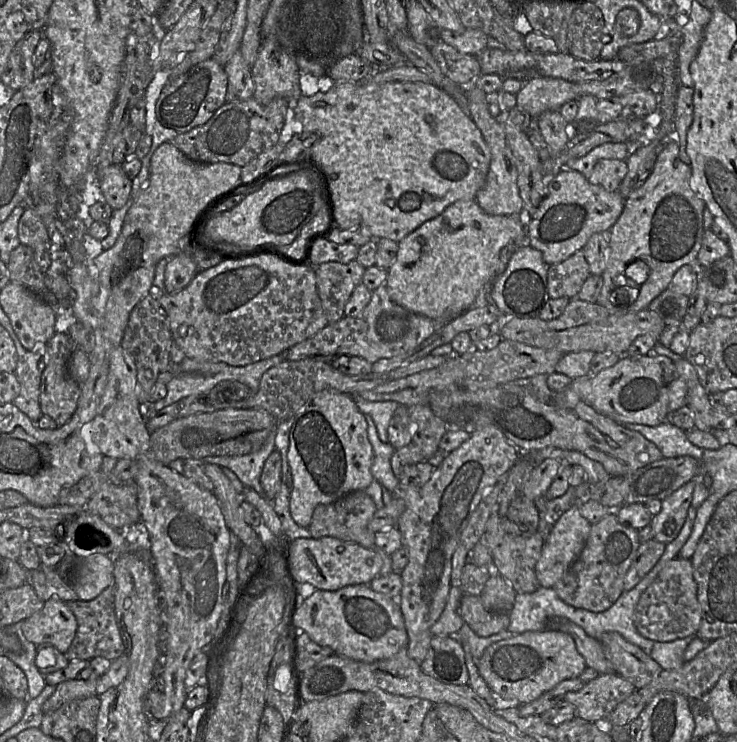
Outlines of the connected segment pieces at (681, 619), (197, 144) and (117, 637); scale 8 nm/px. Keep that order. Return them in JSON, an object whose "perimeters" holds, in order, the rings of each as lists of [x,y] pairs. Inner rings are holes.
{"perimeters":[[[[676,557],[662,568],[644,591],[634,610],[634,624],[645,638],[669,642],[696,635],[701,623],[701,606],[697,598],[697,583],[689,559]]],[[[254,97],[226,102],[205,124],[179,133],[171,143],[196,162],[228,163],[243,167],[278,143],[287,109],[288,101],[283,97],[276,97],[268,104],[261,104]]],[[[114,585],[105,588],[92,600],[75,600],[64,603],[68,605],[77,620],[76,634],[68,651],[64,654],[69,662],[91,660],[94,657],[103,657],[113,661],[124,653],[124,644],[115,616]]]]}

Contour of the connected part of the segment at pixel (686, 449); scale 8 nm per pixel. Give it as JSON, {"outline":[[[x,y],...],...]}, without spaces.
{"outline":[[[664,422],[658,426],[625,423],[626,428],[635,430],[654,443],[665,458],[691,456],[702,463],[704,449],[692,444],[686,431],[675,425]]]}

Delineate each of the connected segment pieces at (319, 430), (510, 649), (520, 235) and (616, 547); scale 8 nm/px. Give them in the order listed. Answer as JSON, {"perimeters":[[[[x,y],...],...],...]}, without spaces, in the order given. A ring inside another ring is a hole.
{"perimeters":[[[[326,389],[318,392],[289,419],[293,420],[287,454],[289,469],[293,476],[290,514],[297,525],[309,528],[316,506],[333,503],[351,492],[364,491],[372,483],[373,448],[367,436],[365,415],[357,407],[355,397],[337,390]]],[[[545,629],[512,635],[487,647],[478,660],[478,671],[503,704],[525,704],[539,698],[563,680],[577,678],[587,667],[573,637]]],[[[458,200],[433,219],[425,221],[422,225],[409,233],[401,241],[398,242],[398,251],[394,263],[387,270],[386,289],[391,300],[405,309],[435,319],[437,321],[453,320],[457,316],[463,314],[473,306],[482,302],[482,296],[487,292],[492,280],[496,277],[496,268],[499,260],[500,250],[507,244],[513,243],[516,247],[521,245],[521,242],[526,242],[526,217],[522,212],[520,215],[489,215],[485,213],[476,200]]],[[[610,512],[591,525],[581,554],[552,588],[570,606],[591,612],[603,612],[624,591],[624,579],[639,545],[638,530],[622,525],[616,513]]]]}

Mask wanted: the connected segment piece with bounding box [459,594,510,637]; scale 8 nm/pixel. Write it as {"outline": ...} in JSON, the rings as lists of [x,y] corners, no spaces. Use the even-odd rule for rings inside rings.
{"outline":[[[463,594],[459,607],[464,622],[480,637],[488,637],[503,630],[508,630],[509,613],[486,610],[479,596]]]}

